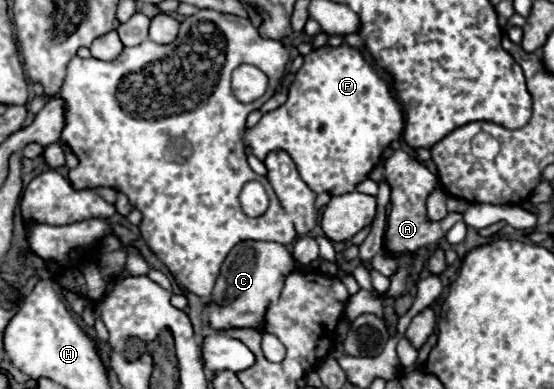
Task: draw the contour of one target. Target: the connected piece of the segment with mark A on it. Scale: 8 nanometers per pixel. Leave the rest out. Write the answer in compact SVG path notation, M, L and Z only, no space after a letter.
M395 150L393 156L387 158L385 180L391 188L391 210L387 214L387 230L385 230L385 238L383 238L383 248L391 256L403 256L407 252L417 252L423 246L437 244L455 222L463 220L463 216L458 212L448 213L439 222L431 222L427 218L425 200L435 188L439 188L439 180L435 174L431 174L425 168L425 164L421 164L417 158L409 156L407 152Z

